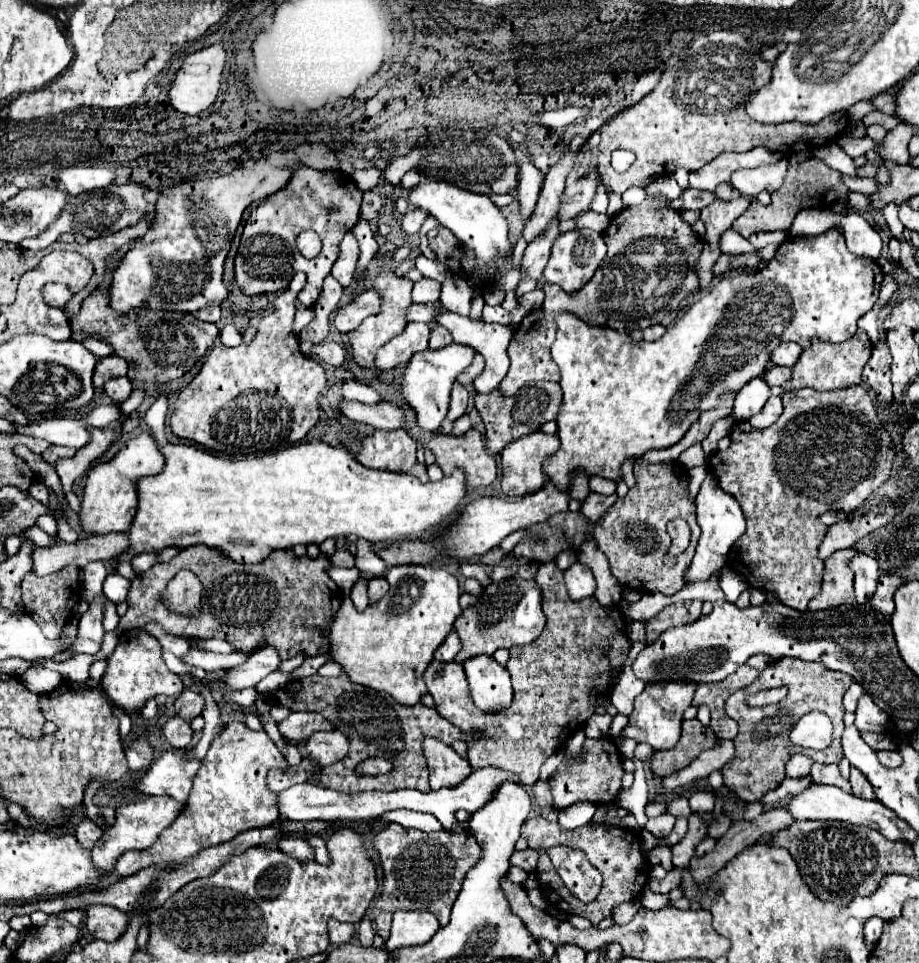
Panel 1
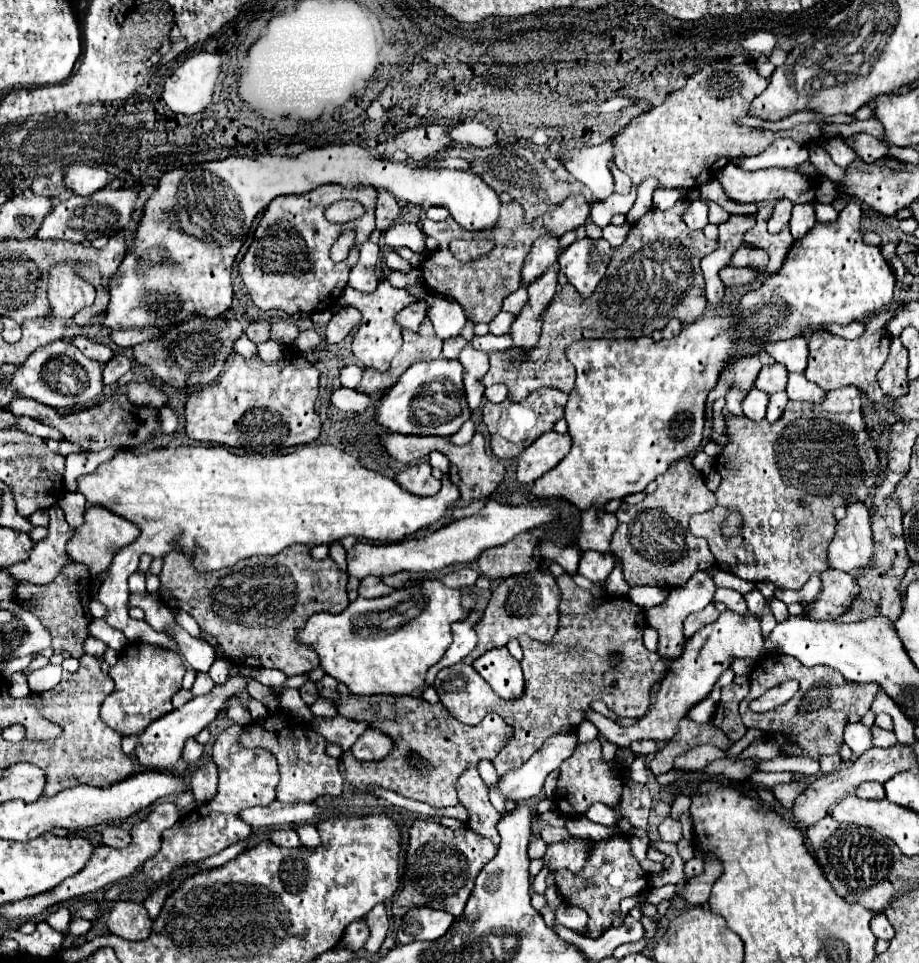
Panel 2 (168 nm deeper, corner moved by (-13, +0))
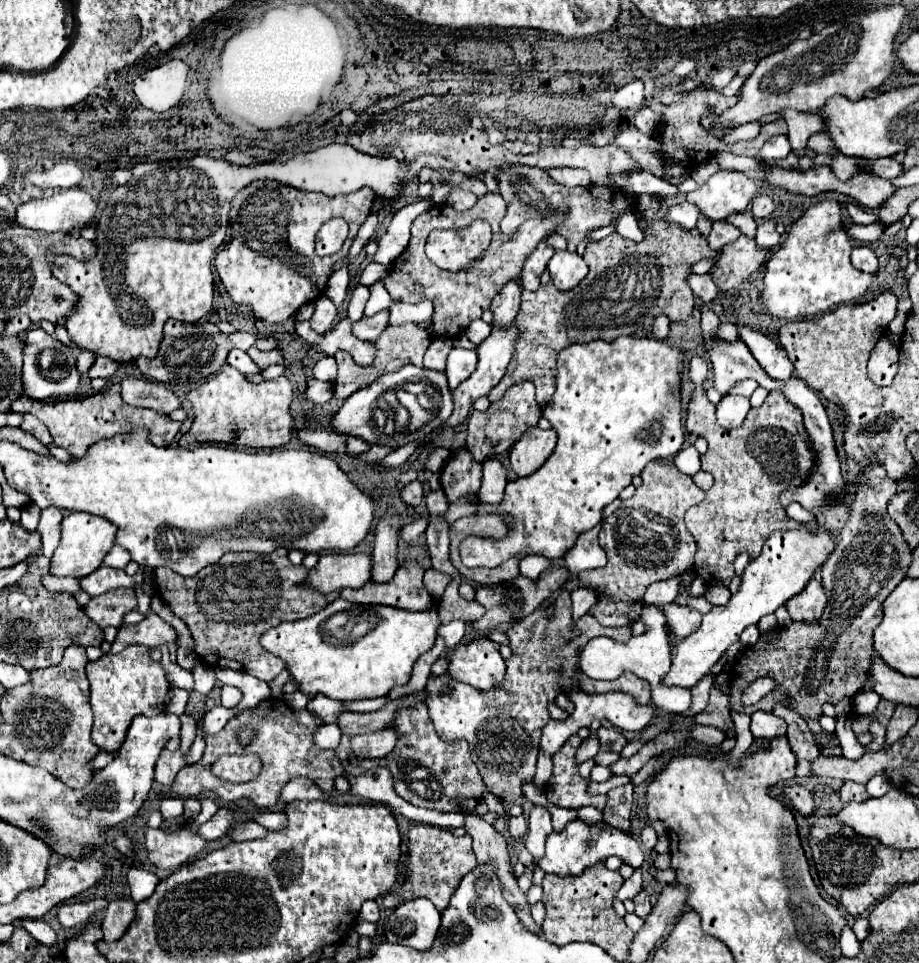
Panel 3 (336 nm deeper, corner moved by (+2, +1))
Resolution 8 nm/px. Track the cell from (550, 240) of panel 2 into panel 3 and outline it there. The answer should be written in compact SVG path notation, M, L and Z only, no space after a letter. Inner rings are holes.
M518 279L504 285L504 289L494 297L492 307L490 307L494 315L492 325L496 325L496 321L500 321L500 325L508 325L508 321L514 321L520 309L520 293L522 293L522 287Z

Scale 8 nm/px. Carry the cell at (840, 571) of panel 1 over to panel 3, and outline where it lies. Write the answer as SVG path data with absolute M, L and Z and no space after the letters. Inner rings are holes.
M812 579L802 593L798 593L796 597L792 597L786 603L786 609L792 617L792 621L812 623L812 621L820 619L824 605L826 605L826 595L824 595L822 583L818 579Z

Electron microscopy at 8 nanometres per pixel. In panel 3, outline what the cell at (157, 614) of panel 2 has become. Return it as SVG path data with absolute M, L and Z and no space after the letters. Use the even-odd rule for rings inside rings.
M124 587L112 589L98 597L92 597L88 601L88 605L84 605L86 615L102 629L110 627L110 625L116 627L116 623L122 623L124 615L132 609L136 609L134 589L124 589Z

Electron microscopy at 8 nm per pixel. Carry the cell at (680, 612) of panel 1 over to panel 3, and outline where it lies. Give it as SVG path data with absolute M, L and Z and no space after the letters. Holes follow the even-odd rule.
M668 603L664 607L664 615L676 639L684 639L692 635L700 627L700 621L702 621L702 615L696 609L680 607L678 603Z

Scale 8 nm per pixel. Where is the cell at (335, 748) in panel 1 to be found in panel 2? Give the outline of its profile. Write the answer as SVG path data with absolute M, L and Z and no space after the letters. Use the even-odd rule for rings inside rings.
M365 730L359 740L351 746L351 754L357 760L381 760L393 748L393 740L379 730Z

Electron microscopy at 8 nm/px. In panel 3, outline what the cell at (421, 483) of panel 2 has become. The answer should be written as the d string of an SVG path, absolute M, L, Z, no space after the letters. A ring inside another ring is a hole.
M412 481L412 483L408 483L408 485L400 491L400 497L402 497L402 501L404 501L406 505L410 505L410 507L418 507L418 505L422 503L422 499L424 499L422 483L420 483L420 481Z

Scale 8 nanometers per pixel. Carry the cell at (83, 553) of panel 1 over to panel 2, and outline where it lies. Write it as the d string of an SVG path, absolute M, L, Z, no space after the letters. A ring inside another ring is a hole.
M57 504L47 512L51 518L47 538L33 546L27 562L19 562L7 568L17 580L27 580L31 584L49 584L57 578L59 570L63 570L65 564L71 564L65 546L71 540L73 530L69 528L63 510Z

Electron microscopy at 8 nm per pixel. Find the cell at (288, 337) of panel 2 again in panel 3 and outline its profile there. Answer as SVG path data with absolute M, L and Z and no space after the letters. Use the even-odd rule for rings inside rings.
M170 321L164 327L164 339L160 345L160 353L154 359L146 359L140 357L136 359L140 371L156 381L162 383L202 383L206 381L210 375L214 375L216 371L220 371L220 367L226 363L226 355L230 349L238 347L242 351L248 351L254 345L256 337L246 333L246 331L236 331L232 335L222 333L214 323L196 323L196 325L186 325L180 321Z

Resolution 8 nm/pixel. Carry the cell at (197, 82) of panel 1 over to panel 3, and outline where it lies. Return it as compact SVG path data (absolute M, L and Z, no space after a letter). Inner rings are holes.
M168 61L154 67L134 79L134 95L138 97L140 105L150 111L168 111L182 99L188 71L190 69L184 61Z

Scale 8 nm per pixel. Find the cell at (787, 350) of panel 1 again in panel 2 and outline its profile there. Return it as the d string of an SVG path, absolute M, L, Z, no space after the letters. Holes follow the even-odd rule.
M793 338L793 340L783 340L775 342L771 346L765 346L765 352L773 356L777 362L787 366L789 372L805 372L807 368L807 340L805 338Z

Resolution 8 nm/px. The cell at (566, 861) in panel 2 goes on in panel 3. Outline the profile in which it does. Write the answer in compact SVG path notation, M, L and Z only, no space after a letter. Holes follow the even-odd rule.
M580 819L570 821L562 831L552 831L546 839L546 853L544 857L538 861L538 867L544 869L546 873L554 873L554 875L580 875L586 867L594 865L596 861L606 861L608 857L620 857L622 863L638 869L644 863L644 853L638 845L638 841L634 837L630 837L628 833L600 821L600 823L584 823Z

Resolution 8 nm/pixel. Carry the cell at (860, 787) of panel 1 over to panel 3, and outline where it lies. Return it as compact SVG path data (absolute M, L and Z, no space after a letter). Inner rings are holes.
M846 781L840 791L838 791L838 797L842 803L848 803L848 801L866 801L870 799L870 795L866 793L866 787L860 785L860 783L852 783L852 781Z

